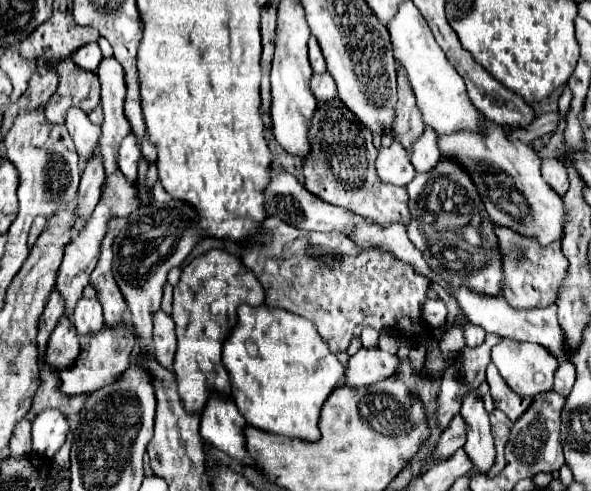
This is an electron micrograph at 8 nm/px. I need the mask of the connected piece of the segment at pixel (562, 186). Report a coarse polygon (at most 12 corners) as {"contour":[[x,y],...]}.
{"contour":[[555,158],[543,160],[545,182],[563,196],[569,188],[565,166]]}

